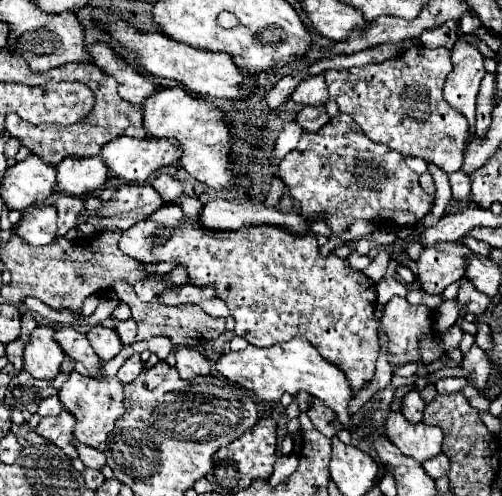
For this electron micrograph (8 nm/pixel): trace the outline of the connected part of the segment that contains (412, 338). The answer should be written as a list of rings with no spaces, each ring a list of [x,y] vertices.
[[[404,297],[386,303],[382,327],[388,335],[388,361],[396,369],[420,361],[420,339],[434,337],[434,311],[426,305],[410,305]]]

